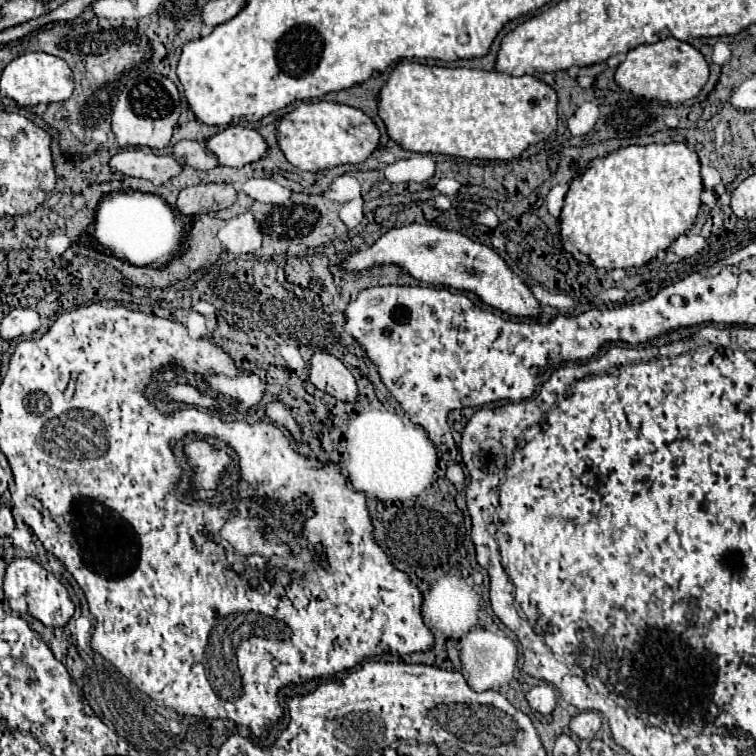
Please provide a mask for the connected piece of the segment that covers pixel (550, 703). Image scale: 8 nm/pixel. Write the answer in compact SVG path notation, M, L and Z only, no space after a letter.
M538 685L538 687L532 687L526 693L526 701L528 701L528 705L530 705L532 711L548 715L548 713L554 711L556 695L554 695L554 689L550 685Z

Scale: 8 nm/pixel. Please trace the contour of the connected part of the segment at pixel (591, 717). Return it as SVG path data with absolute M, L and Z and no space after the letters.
M582 711L572 717L570 721L570 731L578 735L578 739L588 739L592 741L596 731L600 729L600 715L596 711Z

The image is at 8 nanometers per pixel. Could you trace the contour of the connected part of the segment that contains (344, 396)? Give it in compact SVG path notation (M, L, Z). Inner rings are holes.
M316 351L310 359L308 375L310 375L310 383L316 389L332 395L334 399L356 401L358 397L358 389L356 389L352 373L334 355Z

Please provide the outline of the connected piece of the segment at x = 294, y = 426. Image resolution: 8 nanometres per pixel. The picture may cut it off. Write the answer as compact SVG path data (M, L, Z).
M278 399L278 401L268 403L268 405L266 405L266 417L268 417L272 423L284 425L284 427L292 433L292 437L294 437L294 441L296 441L298 445L304 443L304 441L302 441L302 427L296 423L294 415L292 415L290 409L284 405L284 401Z

